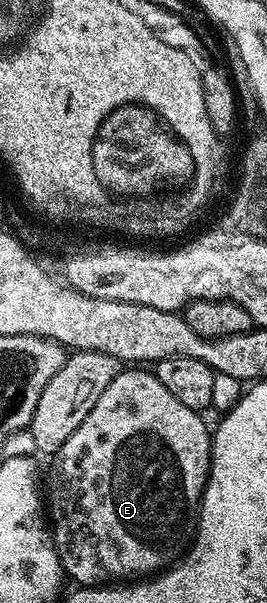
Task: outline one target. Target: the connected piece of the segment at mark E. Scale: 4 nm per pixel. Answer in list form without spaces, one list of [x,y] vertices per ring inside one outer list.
[[[120,371],[109,383],[109,387],[97,399],[93,411],[81,423],[64,443],[57,454],[59,460],[59,474],[55,481],[55,498],[49,501],[49,517],[53,522],[53,540],[55,549],[59,552],[59,560],[63,562],[63,571],[68,578],[71,577],[79,587],[111,587],[114,581],[127,581],[130,577],[143,577],[146,573],[158,574],[168,567],[176,564],[179,552],[190,550],[196,536],[197,526],[200,522],[201,506],[204,502],[205,490],[212,474],[213,433],[202,421],[196,410],[185,407],[181,399],[177,399],[162,385],[154,372],[141,373],[133,378],[127,371]]]

